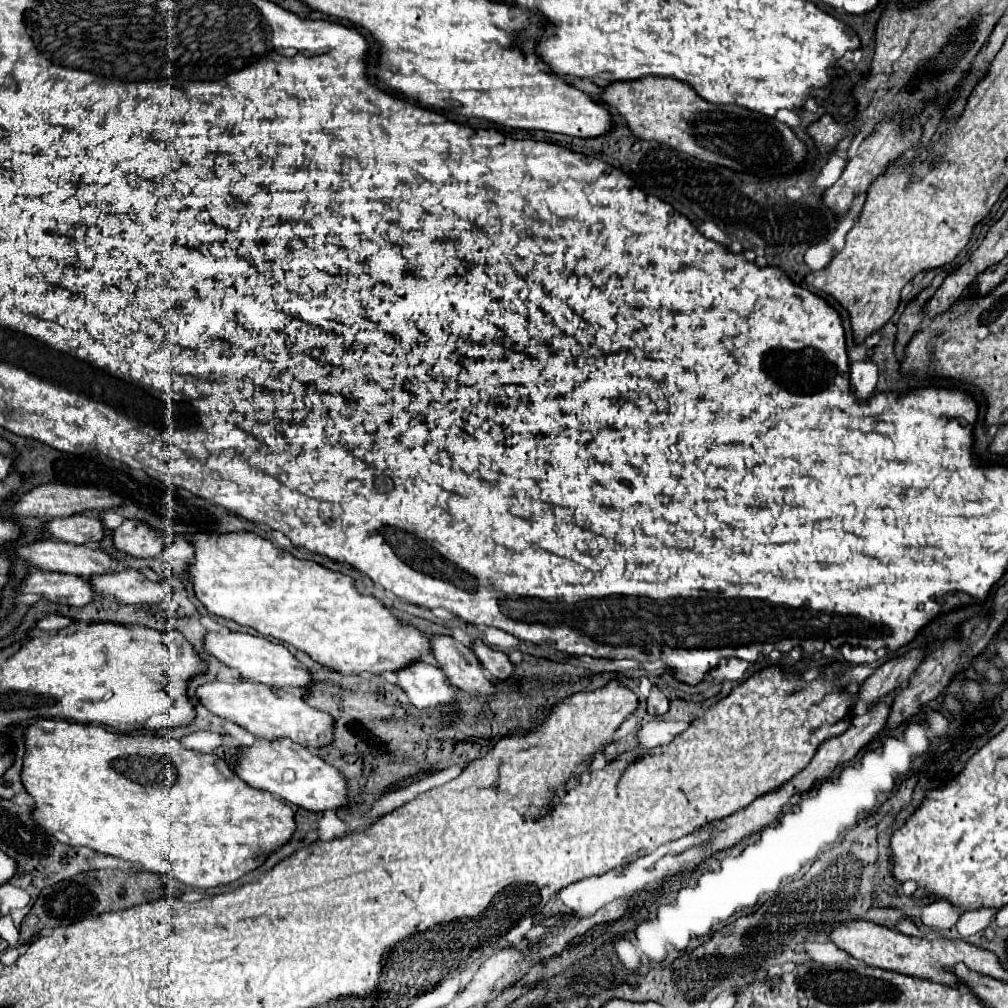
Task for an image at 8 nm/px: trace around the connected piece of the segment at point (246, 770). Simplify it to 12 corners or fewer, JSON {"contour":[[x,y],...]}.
{"contour":[[284,737],[240,747],[234,771],[308,811],[346,805],[342,773]]}

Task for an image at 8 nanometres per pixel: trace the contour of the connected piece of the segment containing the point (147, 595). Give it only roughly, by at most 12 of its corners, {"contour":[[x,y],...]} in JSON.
{"contour":[[136,569],[88,579],[120,603],[160,603],[172,591]]}

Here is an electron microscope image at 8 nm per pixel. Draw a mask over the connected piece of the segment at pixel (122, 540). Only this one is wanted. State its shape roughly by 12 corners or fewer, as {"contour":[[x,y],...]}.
{"contour":[[126,519],[112,531],[114,549],[148,559],[166,541],[144,523]]}

